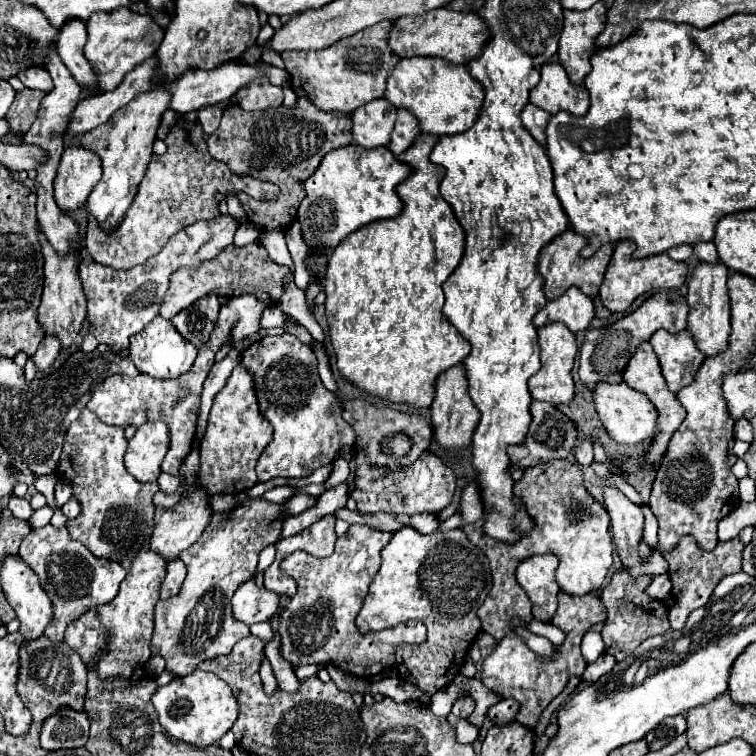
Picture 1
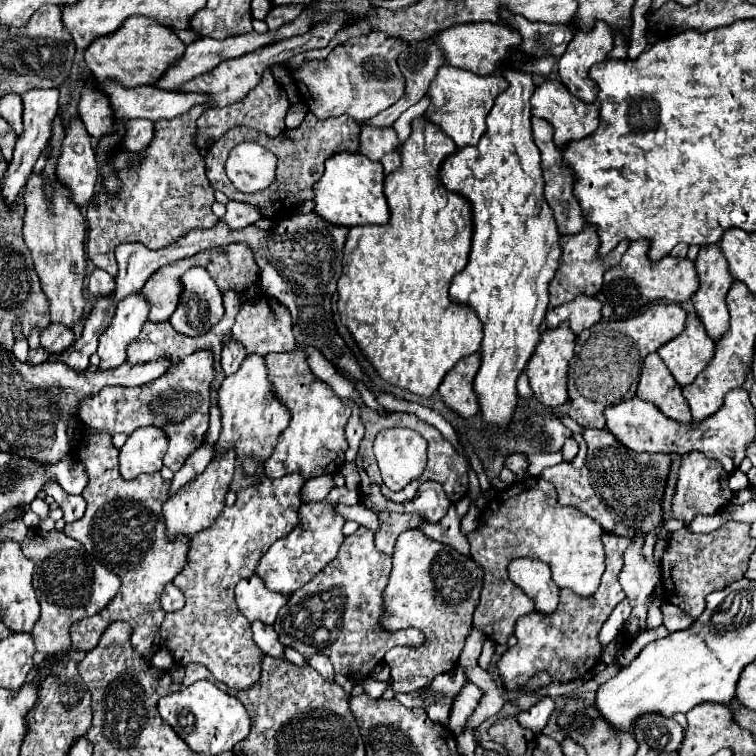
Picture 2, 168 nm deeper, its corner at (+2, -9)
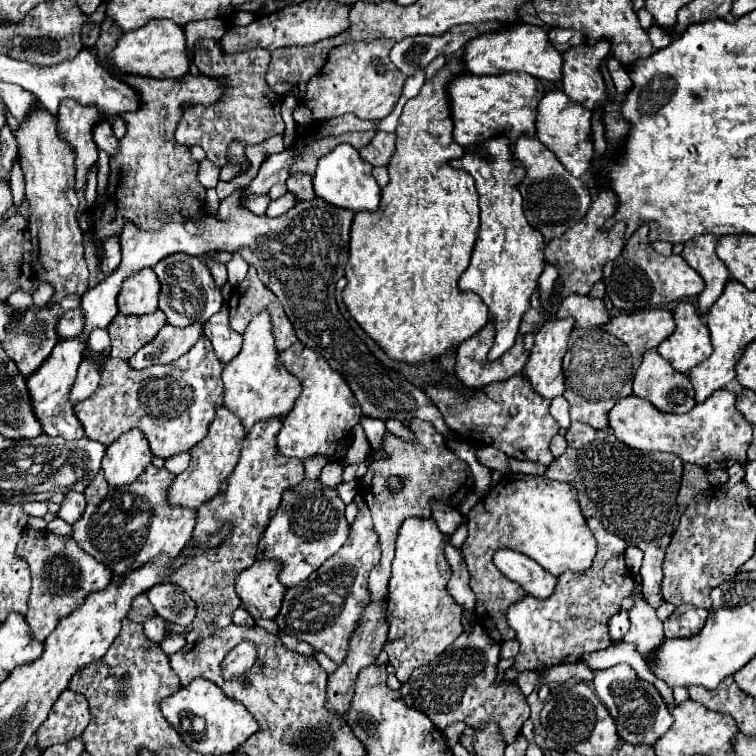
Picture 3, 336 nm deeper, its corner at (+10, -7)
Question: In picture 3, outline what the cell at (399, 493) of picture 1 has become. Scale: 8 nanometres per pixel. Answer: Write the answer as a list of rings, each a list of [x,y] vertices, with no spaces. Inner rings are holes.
[[[433,501],[431,517],[437,521],[441,533],[445,535],[453,535],[457,527],[463,523],[463,515],[457,509],[449,509],[447,505],[441,505],[439,501]]]

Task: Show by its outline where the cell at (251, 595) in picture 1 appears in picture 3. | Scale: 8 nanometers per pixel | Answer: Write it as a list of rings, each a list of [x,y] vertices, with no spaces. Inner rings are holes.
[[[277,559],[255,561],[251,567],[239,573],[237,577],[237,595],[247,605],[247,611],[255,619],[275,619],[285,587],[279,581],[281,563]]]

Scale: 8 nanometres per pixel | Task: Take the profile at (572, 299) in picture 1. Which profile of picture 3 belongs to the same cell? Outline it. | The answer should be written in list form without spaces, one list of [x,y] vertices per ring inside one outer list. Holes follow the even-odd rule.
[[[567,295],[555,317],[575,317],[575,327],[599,327],[611,319],[603,299],[593,299],[589,295]]]

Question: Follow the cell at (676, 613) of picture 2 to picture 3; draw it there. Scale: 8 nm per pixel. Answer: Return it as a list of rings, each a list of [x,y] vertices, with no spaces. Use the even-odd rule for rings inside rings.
[[[679,605],[675,613],[665,621],[667,637],[693,637],[697,635],[707,621],[707,611],[693,605]]]

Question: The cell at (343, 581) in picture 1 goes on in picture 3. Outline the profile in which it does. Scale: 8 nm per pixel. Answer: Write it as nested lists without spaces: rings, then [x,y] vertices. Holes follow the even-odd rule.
[[[363,505],[351,523],[351,533],[345,545],[329,557],[317,571],[311,573],[301,585],[287,589],[281,611],[275,619],[281,631],[307,641],[313,649],[323,651],[337,665],[345,659],[349,637],[369,603],[369,589],[365,585],[369,571],[377,565],[381,557],[381,547],[377,533],[373,529],[371,511]]]

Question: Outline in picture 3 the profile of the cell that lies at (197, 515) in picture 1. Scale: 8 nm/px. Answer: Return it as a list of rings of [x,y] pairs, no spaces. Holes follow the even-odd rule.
[[[219,405],[215,411],[215,419],[209,425],[207,437],[189,451],[189,455],[191,455],[189,467],[175,477],[175,483],[169,489],[169,501],[175,505],[185,505],[185,507],[197,509],[209,497],[217,495],[219,485],[223,483],[223,479],[229,477],[229,473],[233,471],[233,467],[239,461],[239,451],[241,451],[241,443],[243,443],[245,435],[247,435],[247,431],[245,431],[243,423],[225,405]]]

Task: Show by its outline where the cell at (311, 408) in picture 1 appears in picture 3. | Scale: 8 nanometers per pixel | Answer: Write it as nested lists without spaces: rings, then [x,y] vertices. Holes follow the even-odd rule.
[[[299,341],[287,351],[279,353],[279,361],[301,381],[303,391],[295,401],[291,413],[283,419],[283,429],[277,437],[279,453],[287,457],[307,459],[315,455],[335,453],[337,443],[351,433],[351,429],[361,421],[361,407],[349,389],[347,381],[329,367],[329,363],[313,349],[301,345]]]

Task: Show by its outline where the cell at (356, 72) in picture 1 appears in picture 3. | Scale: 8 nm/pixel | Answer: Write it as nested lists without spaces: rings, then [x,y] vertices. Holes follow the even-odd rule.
[[[351,41],[331,51],[325,69],[307,83],[305,105],[313,111],[317,121],[333,119],[337,115],[353,113],[365,121],[385,119],[401,97],[405,75],[391,63],[389,51],[395,41]]]

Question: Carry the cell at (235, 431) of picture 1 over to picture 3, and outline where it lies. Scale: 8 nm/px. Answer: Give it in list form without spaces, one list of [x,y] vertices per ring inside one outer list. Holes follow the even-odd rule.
[[[261,311],[247,325],[243,333],[243,349],[233,361],[225,365],[223,383],[225,383],[223,403],[241,419],[247,431],[261,419],[285,417],[293,409],[293,403],[301,393],[301,383],[295,375],[291,375],[285,369],[285,365],[279,363],[279,351],[273,339],[273,325],[269,311]]]

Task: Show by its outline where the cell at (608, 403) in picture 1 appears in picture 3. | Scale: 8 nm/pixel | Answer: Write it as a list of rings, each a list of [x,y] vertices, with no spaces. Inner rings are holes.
[[[725,389],[715,391],[705,403],[697,403],[685,415],[663,413],[647,399],[629,395],[611,409],[609,421],[615,437],[625,445],[641,451],[675,453],[685,463],[695,463],[705,471],[729,469],[735,463],[747,463],[747,449],[753,439],[751,425],[735,411],[735,395]]]

